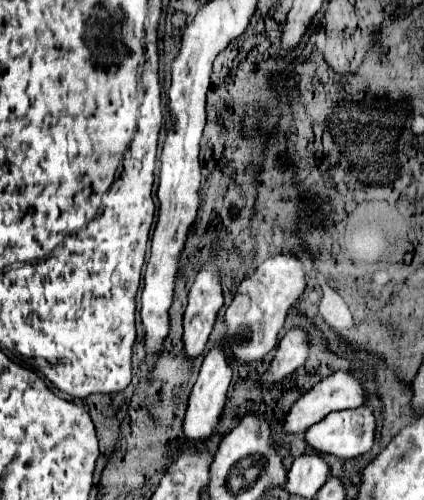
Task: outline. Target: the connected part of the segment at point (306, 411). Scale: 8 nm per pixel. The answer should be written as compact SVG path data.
M335 372L333 376L321 380L317 386L313 386L309 392L301 394L301 398L291 406L291 410L287 412L285 420L283 420L283 434L301 434L305 432L309 426L321 422L323 418L327 418L331 412L339 412L339 410L349 410L349 408L359 408L365 402L365 392L361 388L361 384L357 382L355 374L349 372Z

